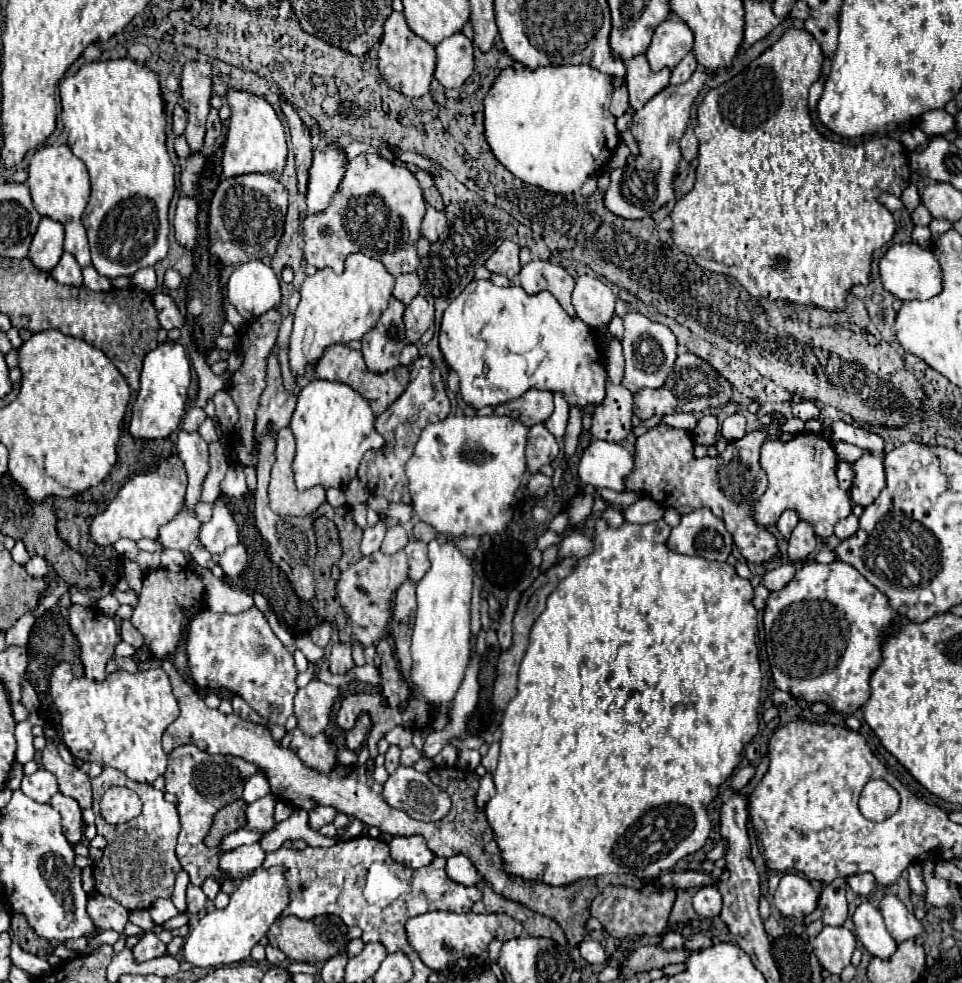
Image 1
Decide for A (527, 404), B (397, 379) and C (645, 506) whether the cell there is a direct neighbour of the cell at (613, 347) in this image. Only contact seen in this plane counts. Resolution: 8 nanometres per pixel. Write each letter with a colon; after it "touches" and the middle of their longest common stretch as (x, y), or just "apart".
A: apart
B: apart
C: apart

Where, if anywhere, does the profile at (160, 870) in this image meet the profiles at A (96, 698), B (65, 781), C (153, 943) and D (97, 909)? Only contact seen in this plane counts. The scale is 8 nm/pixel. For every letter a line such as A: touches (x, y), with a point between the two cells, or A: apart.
A: touches (127, 775)
B: touches (92, 793)
C: apart
D: touches (113, 899)

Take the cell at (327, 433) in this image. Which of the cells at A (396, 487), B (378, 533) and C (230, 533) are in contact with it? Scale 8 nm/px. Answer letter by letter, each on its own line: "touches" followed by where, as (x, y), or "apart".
A: touches (373, 448)
B: apart
C: apart

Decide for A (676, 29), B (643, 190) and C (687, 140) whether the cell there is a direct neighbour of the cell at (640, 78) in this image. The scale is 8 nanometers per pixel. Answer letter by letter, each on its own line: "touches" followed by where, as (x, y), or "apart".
A: touches (655, 70)
B: touches (652, 97)
C: apart

